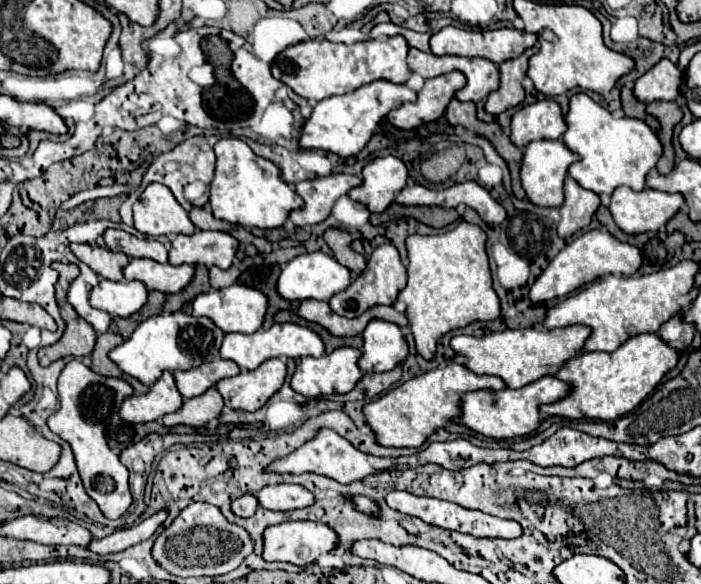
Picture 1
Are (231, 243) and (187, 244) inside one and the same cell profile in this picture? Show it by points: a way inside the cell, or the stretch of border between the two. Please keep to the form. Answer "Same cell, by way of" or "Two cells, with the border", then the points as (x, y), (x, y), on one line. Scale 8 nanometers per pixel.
Same cell, by way of (198, 241)

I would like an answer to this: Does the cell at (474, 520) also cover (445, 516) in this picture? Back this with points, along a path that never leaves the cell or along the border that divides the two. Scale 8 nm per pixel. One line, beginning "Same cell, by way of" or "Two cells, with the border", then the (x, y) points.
Same cell, by way of (459, 513)

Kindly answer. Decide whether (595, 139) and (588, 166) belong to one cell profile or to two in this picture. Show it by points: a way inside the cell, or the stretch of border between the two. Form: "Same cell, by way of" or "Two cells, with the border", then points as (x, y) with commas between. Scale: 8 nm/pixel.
Same cell, by way of (590, 153)

